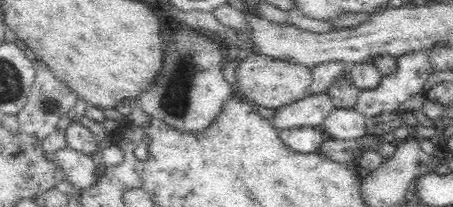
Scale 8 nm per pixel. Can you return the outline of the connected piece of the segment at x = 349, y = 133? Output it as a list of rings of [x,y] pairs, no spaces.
[[[333,108],[320,128],[335,139],[357,139],[366,134],[366,121],[355,108]]]

